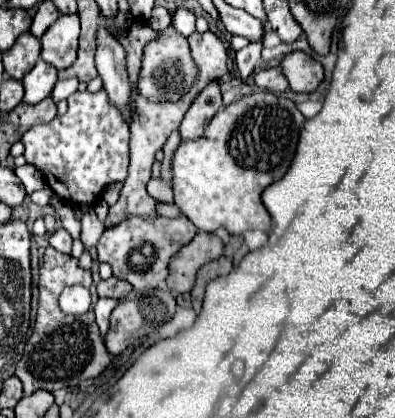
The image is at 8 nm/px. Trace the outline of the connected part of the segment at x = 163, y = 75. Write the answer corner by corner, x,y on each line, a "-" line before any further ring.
168,26
162,32
162,38
158,42
150,42
144,50
142,58
142,74
140,74
140,94
146,94
146,98
162,100
162,98
180,98
190,86
198,70
194,70
194,62
190,58
190,48
184,36
180,36
172,26

